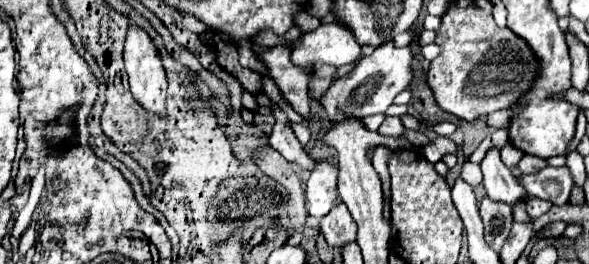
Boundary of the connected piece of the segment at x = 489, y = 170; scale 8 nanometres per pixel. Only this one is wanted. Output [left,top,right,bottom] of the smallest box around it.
[480,148,528,208]

